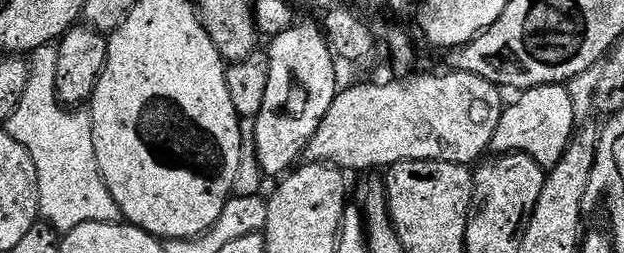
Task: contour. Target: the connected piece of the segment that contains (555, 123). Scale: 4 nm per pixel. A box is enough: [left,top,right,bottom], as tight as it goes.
[490,83,576,169]

